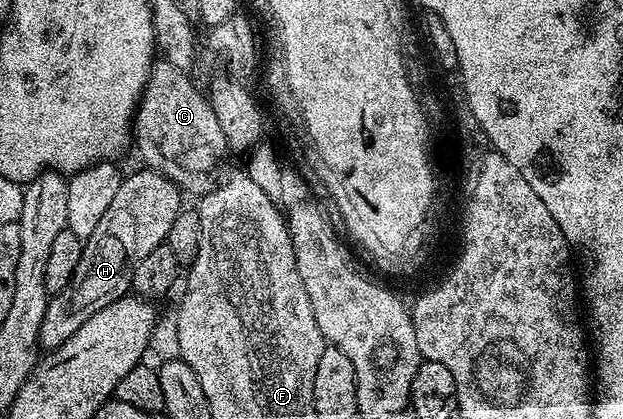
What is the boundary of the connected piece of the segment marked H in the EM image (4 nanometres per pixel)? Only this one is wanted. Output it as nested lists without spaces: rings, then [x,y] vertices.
[[[145,170],[134,171],[123,178],[100,225],[96,225],[92,237],[83,242],[80,265],[76,265],[76,273],[72,273],[70,286],[49,296],[38,338],[43,352],[55,351],[92,313],[100,313],[104,305],[123,299],[132,287],[134,264],[143,255],[152,253],[152,249],[165,244],[172,221],[176,221],[178,212],[183,210],[184,195],[179,184],[161,171]]]

